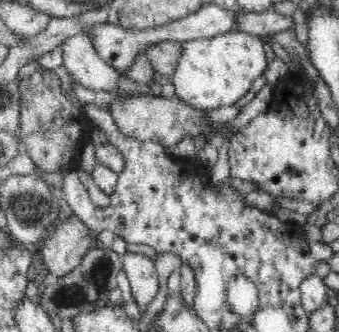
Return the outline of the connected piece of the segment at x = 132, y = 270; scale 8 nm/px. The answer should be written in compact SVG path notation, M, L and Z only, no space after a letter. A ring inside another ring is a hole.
M127 252L121 254L121 260L129 280L131 294L139 308L145 310L159 290L154 260L146 255Z

